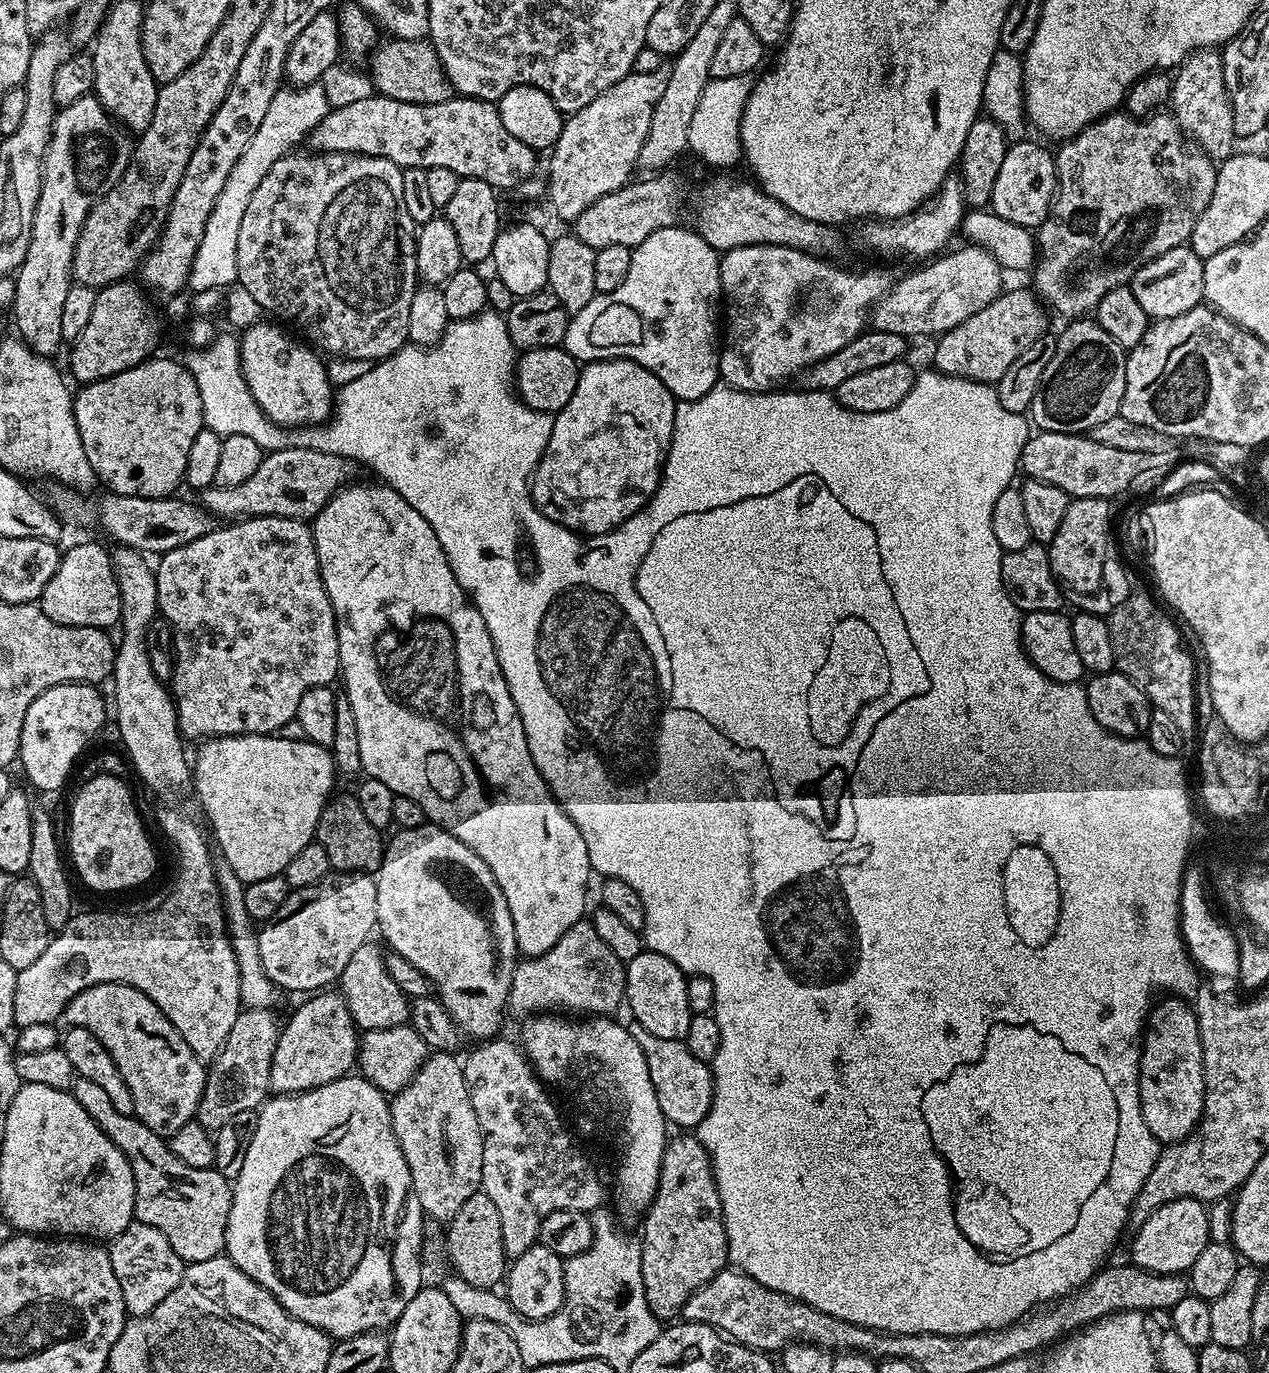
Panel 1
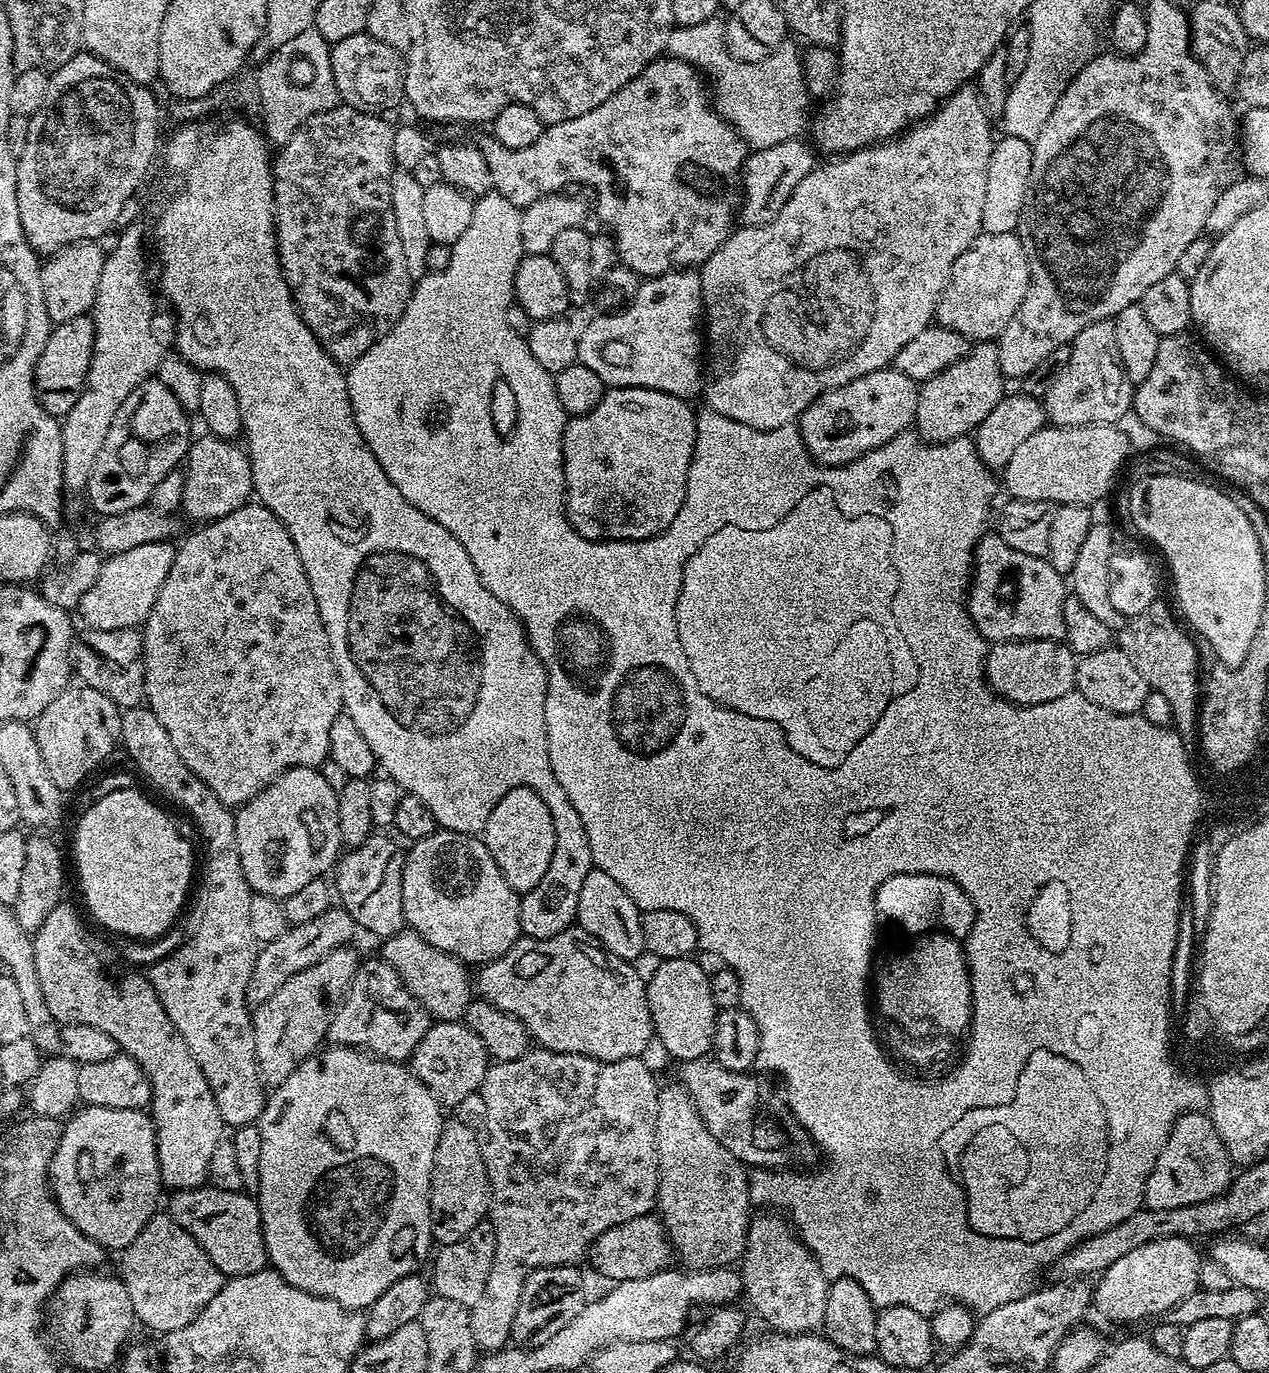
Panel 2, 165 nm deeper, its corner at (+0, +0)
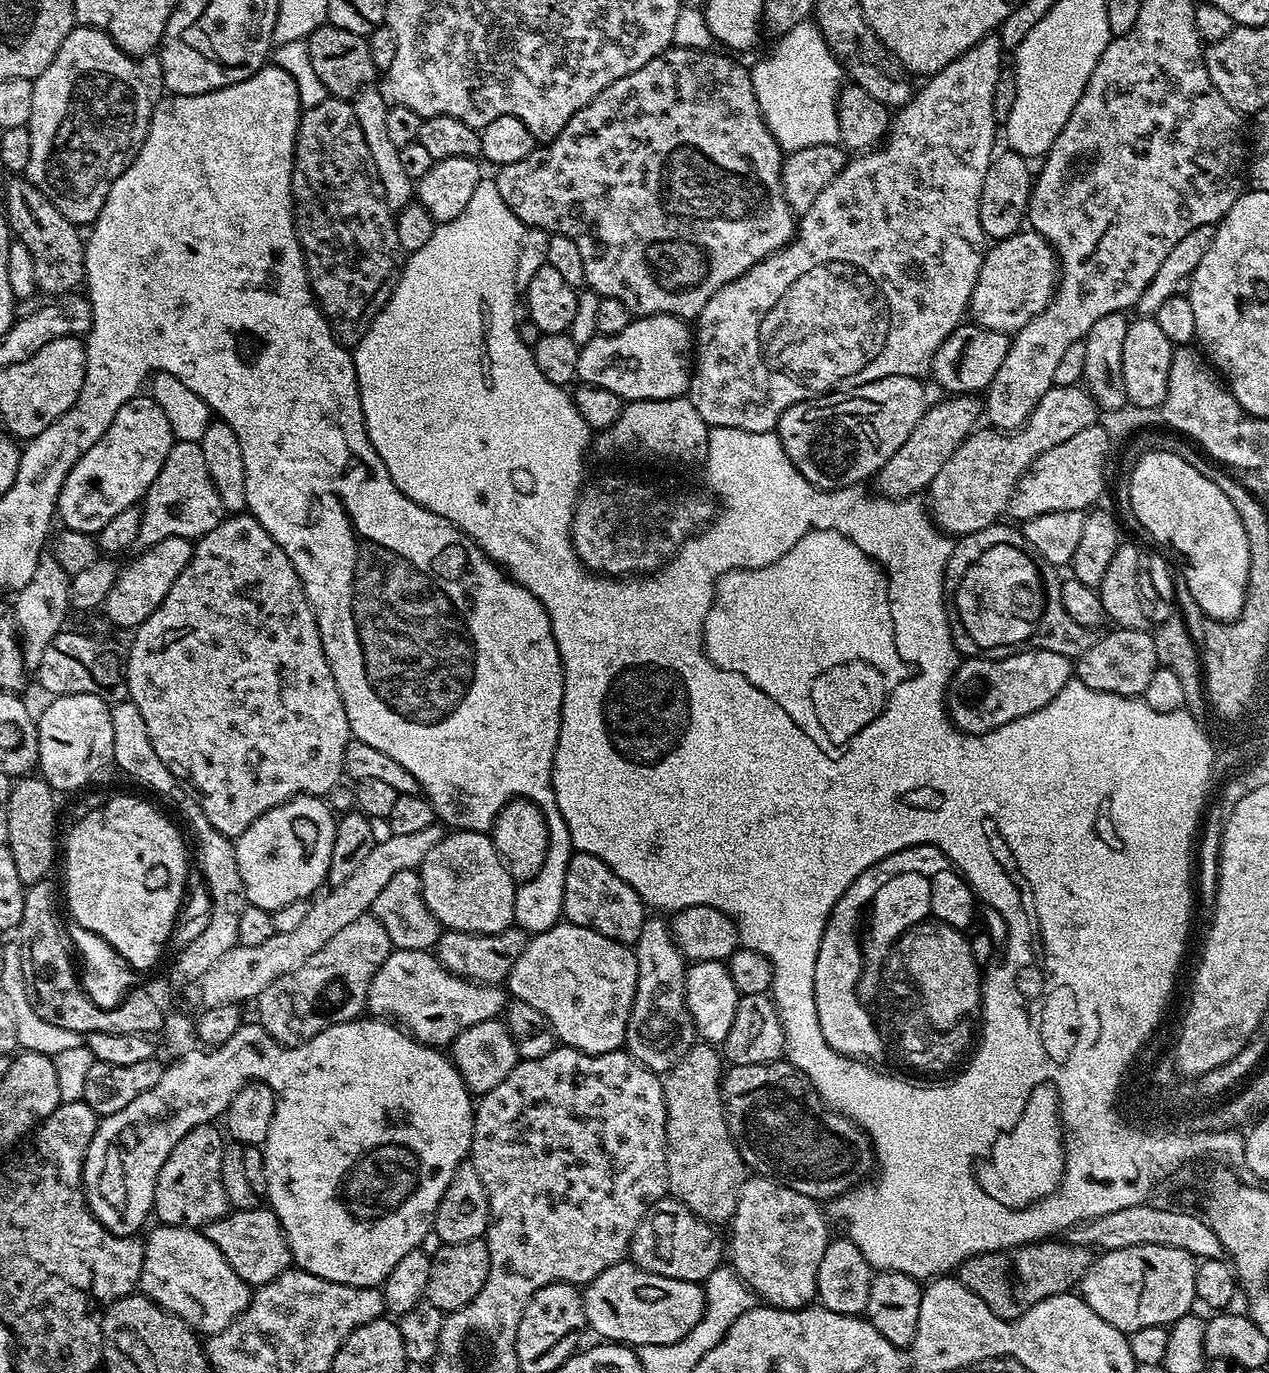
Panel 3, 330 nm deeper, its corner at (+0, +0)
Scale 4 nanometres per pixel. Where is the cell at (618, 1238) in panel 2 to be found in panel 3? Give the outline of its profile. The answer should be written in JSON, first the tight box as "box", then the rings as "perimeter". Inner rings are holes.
{"box":[630,1198,726,1284],"perimeter":[[[665,1198],[654,1202],[654,1206],[648,1208],[648,1212],[638,1222],[638,1233],[644,1234],[651,1224],[672,1224],[672,1236],[656,1236],[652,1241],[637,1238],[633,1240],[630,1249],[630,1260],[637,1267],[656,1275],[664,1275],[666,1278],[684,1279],[692,1283],[700,1284],[708,1279],[710,1274],[714,1274],[716,1268],[721,1267],[726,1260],[726,1240],[720,1237],[721,1229],[714,1224],[708,1224],[702,1218],[698,1218],[681,1200],[675,1198]]]}

